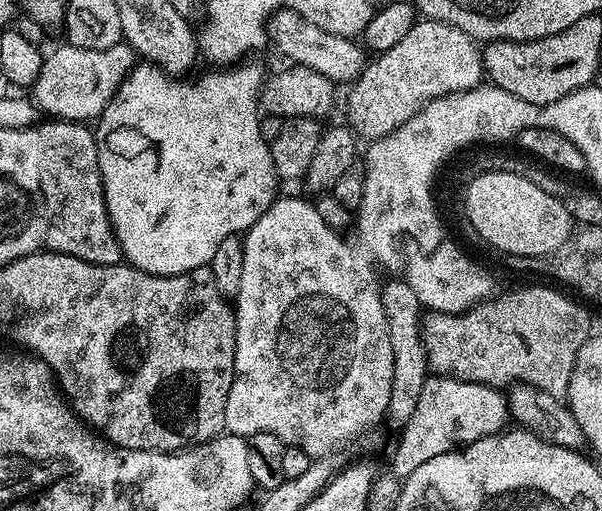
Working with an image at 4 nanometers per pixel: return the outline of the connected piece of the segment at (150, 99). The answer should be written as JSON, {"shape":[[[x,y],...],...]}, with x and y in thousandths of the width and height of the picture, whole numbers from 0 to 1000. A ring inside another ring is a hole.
{"shape":[[[419,117],[405,119],[389,133],[357,133],[352,145],[337,145],[326,160],[299,157],[296,151],[274,143],[249,125],[231,125],[213,143],[194,180],[178,200],[178,209],[161,233],[156,249],[158,280],[161,282],[161,313],[164,315],[164,342],[171,354],[171,389],[178,401],[178,421],[184,432],[188,454],[198,472],[198,485],[209,519],[226,521],[234,532],[248,532],[261,540],[287,540],[324,528],[331,521],[344,521],[354,493],[367,479],[367,470],[402,460],[420,440],[449,405],[453,393],[450,356],[453,335],[450,329],[450,290],[434,274],[434,178],[440,159],[440,143]]]}

